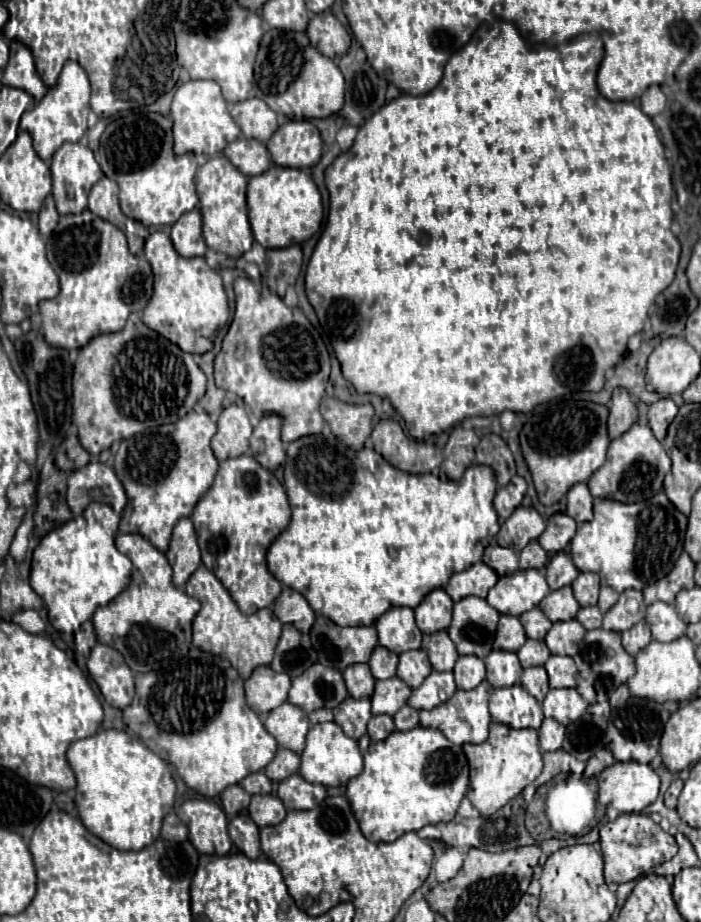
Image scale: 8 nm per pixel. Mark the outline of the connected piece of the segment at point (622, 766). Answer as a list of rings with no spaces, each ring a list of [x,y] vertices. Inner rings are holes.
[[[614,762],[598,776],[598,802],[604,806],[614,806],[620,814],[624,812],[642,812],[658,798],[660,776],[648,766],[638,762]]]

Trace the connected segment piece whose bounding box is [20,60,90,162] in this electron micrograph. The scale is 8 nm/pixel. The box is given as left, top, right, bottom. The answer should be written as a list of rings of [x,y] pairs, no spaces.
[[[68,60],[58,76],[58,82],[54,88],[48,90],[48,94],[40,100],[40,104],[28,112],[22,114],[20,128],[28,132],[34,140],[36,154],[50,162],[52,154],[64,144],[64,142],[78,142],[86,132],[86,118],[90,112],[90,82],[82,66],[78,62]]]

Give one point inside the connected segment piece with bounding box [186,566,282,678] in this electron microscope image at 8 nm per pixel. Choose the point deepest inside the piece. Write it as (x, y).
(220, 628)

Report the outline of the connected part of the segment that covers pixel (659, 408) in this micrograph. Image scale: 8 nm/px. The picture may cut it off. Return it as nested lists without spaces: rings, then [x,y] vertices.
[[[660,398],[658,402],[650,404],[650,410],[648,410],[648,422],[650,422],[650,428],[654,432],[654,436],[662,442],[664,436],[666,436],[666,430],[670,426],[670,422],[676,418],[678,414],[678,406],[674,404],[674,400],[670,398]]]

